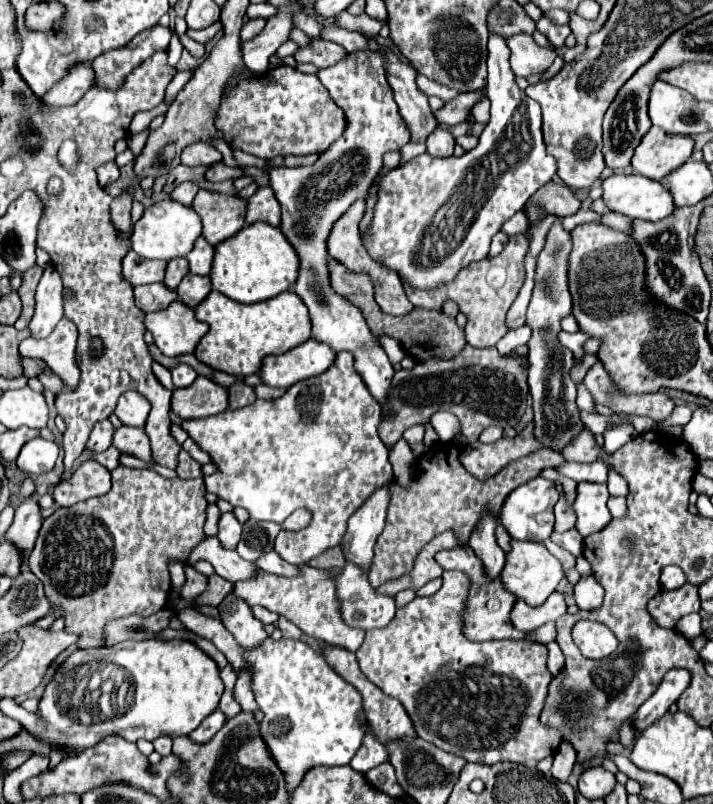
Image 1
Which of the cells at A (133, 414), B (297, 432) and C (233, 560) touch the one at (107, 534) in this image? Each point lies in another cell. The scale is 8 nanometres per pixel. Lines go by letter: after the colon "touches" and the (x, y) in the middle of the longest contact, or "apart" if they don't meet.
A: apart
B: touches (204, 483)
C: touches (194, 547)

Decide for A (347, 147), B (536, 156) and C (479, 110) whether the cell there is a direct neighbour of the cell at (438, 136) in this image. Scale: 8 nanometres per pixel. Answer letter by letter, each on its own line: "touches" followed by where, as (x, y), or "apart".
A: apart
B: touches (438, 156)
C: apart

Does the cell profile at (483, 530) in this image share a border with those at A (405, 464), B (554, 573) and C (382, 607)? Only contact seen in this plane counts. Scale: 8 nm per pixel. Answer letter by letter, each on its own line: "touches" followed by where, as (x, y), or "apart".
A: apart
B: touches (503, 565)
C: apart

